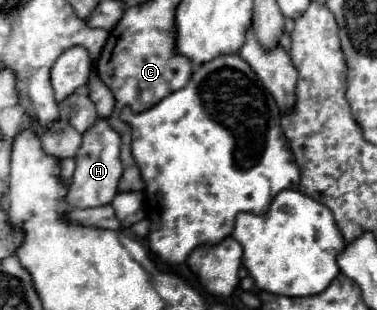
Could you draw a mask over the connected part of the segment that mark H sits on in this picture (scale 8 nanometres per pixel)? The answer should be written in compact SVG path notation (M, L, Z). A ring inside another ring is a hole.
M99 118L87 132L83 132L81 148L75 154L75 172L67 186L65 202L71 208L95 208L109 204L117 194L117 184L121 180L123 164L119 160L121 138L119 134L107 124L107 120Z

